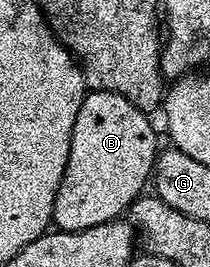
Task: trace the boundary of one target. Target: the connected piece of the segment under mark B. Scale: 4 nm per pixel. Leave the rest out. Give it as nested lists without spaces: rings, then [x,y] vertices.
[[[105,90],[85,93],[78,120],[74,120],[66,172],[54,200],[52,226],[57,231],[85,230],[117,221],[141,197],[140,189],[149,185],[158,157],[156,130],[148,118],[126,96]]]

